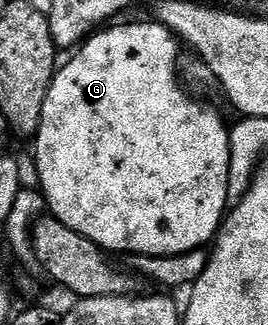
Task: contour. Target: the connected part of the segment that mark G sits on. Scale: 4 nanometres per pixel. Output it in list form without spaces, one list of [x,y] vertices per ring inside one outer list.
[[[157,20],[138,21],[135,25],[118,25],[95,32],[73,54],[74,58],[54,74],[48,95],[44,99],[44,111],[40,119],[38,136],[33,138],[32,156],[38,168],[40,193],[50,204],[49,212],[58,217],[72,231],[84,235],[97,243],[98,248],[111,254],[133,255],[180,255],[184,251],[209,246],[217,237],[219,229],[228,212],[228,167],[230,166],[230,129],[222,122],[222,117],[210,105],[186,97],[180,80],[180,61],[178,65],[179,38]]]

